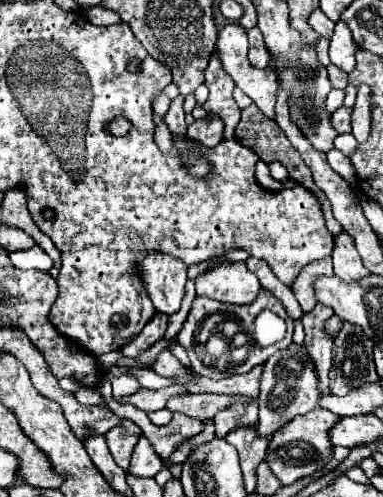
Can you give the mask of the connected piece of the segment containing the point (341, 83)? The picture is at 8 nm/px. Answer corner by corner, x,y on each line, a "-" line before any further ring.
333,63
327,67
327,71
329,71
329,75
331,75
333,87
341,87
341,89
345,90
348,84
348,74
345,73
345,71
339,71

